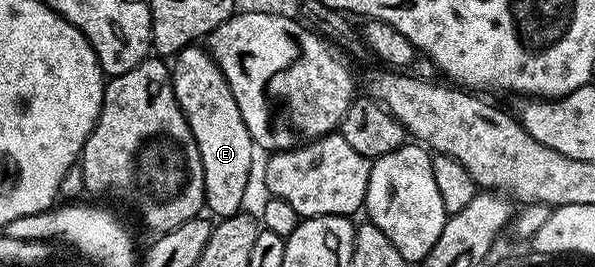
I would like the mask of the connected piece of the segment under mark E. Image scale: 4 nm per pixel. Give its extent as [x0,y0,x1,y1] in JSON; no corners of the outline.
[171,44,255,219]

